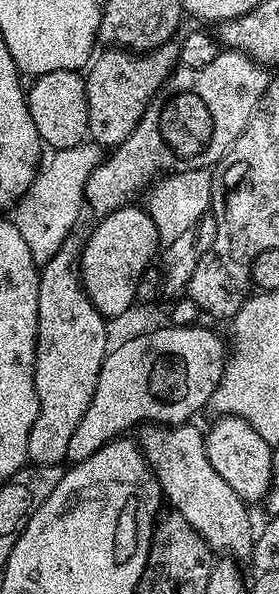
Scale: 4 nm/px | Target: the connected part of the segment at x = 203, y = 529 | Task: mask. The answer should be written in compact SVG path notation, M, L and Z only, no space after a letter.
M185 422L178 425L140 426L137 431L139 450L143 452L147 458L147 464L157 477L164 500L175 506L172 507L174 514L185 517L185 521L189 521L189 525L193 525L193 529L201 533L201 537L211 546L212 552L226 553L231 557L250 556L253 546L253 530L251 531L251 515L247 512L250 511L248 504L244 503L241 497L237 497L237 493L233 493L233 489L220 477L217 469L213 469L213 465L209 462L209 453L205 453L207 440L204 432L191 426L195 425Z

